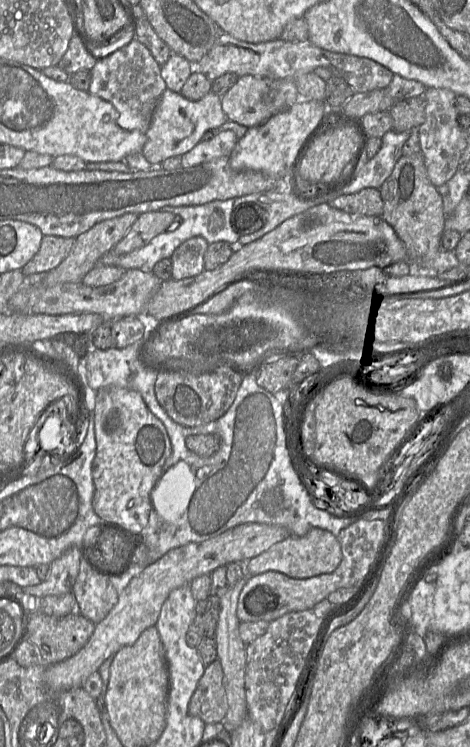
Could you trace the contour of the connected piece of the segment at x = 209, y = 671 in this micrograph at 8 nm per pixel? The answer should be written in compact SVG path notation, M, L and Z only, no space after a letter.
M218 658L206 666L189 703L189 713L205 724L222 723L227 713L224 674Z

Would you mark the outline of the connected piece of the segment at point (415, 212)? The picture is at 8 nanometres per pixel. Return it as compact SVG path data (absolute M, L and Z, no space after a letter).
M422 154L401 156L392 173L378 189L383 202L381 218L390 225L404 243L409 260L434 256L441 248L445 214L443 201L426 171Z

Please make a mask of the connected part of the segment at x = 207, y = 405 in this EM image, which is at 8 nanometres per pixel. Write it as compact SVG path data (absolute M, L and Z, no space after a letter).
M218 366L204 374L160 373L157 374L154 391L165 413L175 423L196 427L215 421L233 404L241 385L243 374L231 366Z

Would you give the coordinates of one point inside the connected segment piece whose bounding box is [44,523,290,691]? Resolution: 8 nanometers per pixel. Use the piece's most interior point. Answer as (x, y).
(139, 604)

